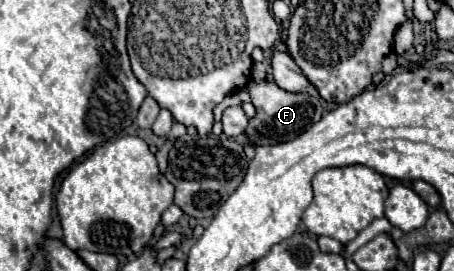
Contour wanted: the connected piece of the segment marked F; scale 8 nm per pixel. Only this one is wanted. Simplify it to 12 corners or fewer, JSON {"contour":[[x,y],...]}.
{"contour":[[268,80],[244,90],[256,108],[254,146],[288,142],[324,114],[314,92]]}

